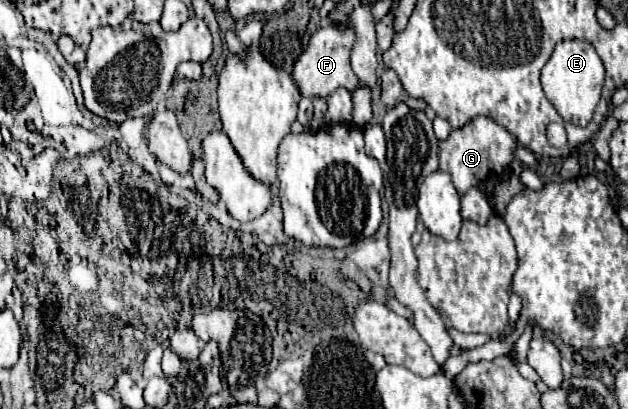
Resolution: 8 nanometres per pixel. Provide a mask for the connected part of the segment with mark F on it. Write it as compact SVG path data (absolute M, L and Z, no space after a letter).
M329 23L327 27L321 27L311 35L307 49L297 59L293 73L291 73L305 97L329 97L337 87L345 87L347 91L357 89L359 79L353 73L351 63L349 63L355 39L357 39L355 29L351 25L341 27L341 25L335 25L335 23Z

